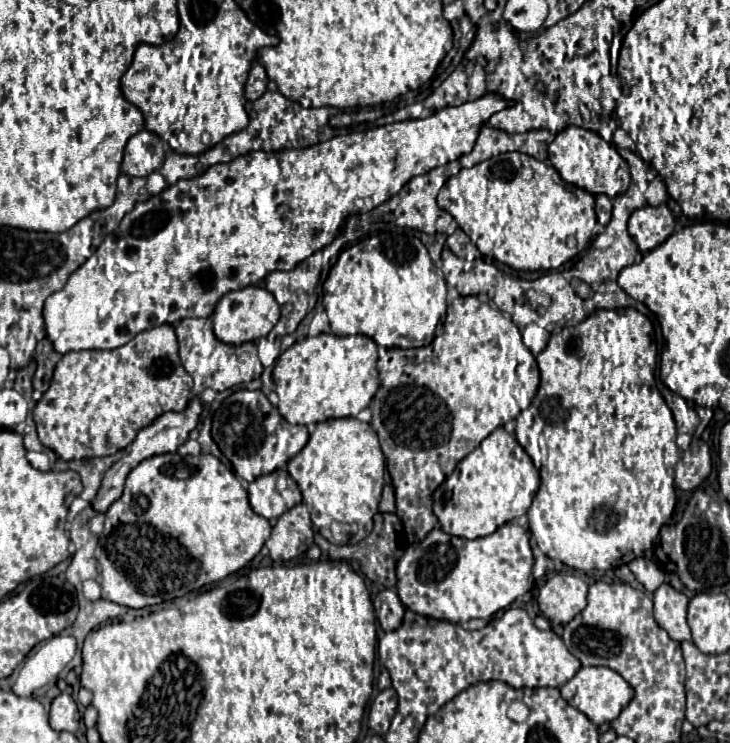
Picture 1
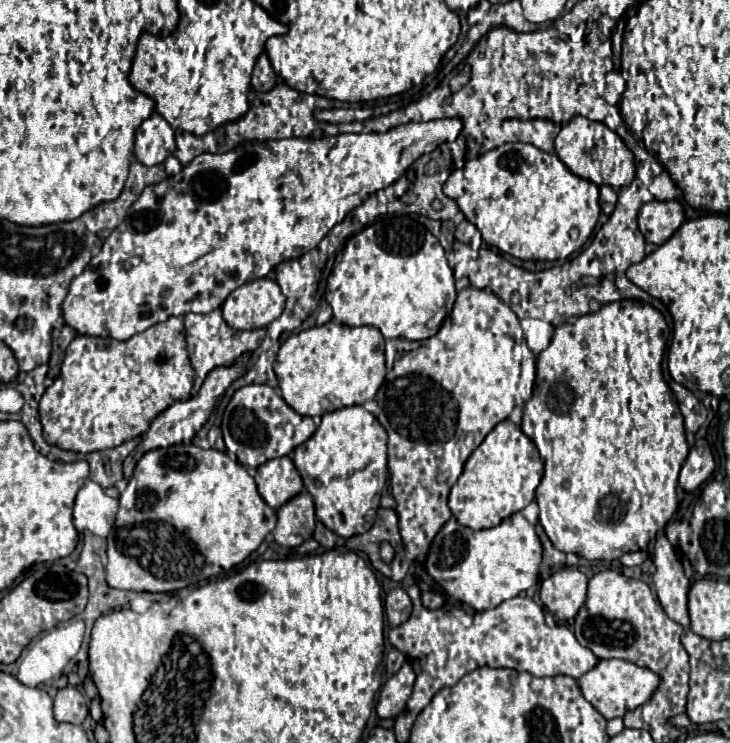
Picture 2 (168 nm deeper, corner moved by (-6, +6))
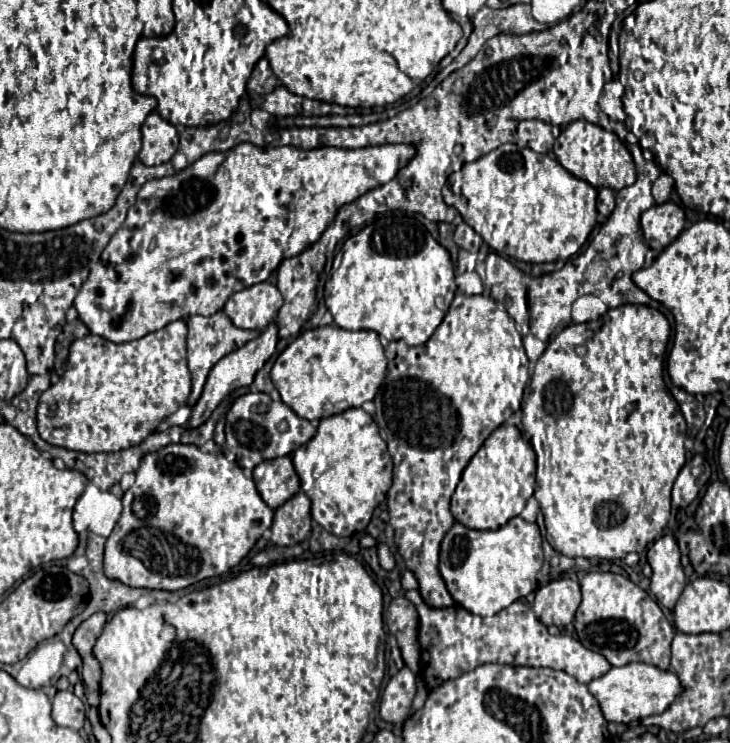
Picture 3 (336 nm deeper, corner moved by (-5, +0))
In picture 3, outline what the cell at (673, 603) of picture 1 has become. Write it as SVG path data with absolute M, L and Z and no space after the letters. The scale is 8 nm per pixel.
M665 534L653 543L647 552L647 560L653 568L651 592L657 602L673 610L687 580L681 568L681 552L673 534Z

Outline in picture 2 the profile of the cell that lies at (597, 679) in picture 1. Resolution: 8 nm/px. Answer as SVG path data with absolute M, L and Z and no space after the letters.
M600 660L590 672L586 672L584 676L578 678L578 686L584 694L584 698L606 718L612 720L616 716L624 716L628 710L638 708L640 704L644 704L652 692L656 690L660 678L648 670L648 668L640 668L632 662L626 660Z

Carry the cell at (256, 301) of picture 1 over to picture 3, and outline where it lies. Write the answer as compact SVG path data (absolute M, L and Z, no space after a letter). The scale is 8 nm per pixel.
M259 282L241 292L235 292L223 312L239 328L263 330L277 316L283 306L283 296L271 282Z

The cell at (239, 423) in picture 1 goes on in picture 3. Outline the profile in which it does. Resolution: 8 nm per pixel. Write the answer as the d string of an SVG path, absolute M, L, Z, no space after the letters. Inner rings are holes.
M249 392L241 398L237 398L227 412L227 424L225 424L225 434L227 434L227 448L237 456L239 466L253 470L257 464L277 458L277 456L287 456L295 448L307 444L313 434L315 426L309 420L299 418L289 406L283 402L273 402L269 394L263 392ZM287 422L285 432L279 430L279 424Z

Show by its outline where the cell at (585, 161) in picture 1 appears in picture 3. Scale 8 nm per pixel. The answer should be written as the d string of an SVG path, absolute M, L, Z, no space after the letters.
M585 120L571 122L555 140L553 152L565 170L569 170L573 176L589 182L595 188L621 190L635 182L633 156L629 154L625 144L613 132L607 132L605 128L601 128L597 124L591 124Z

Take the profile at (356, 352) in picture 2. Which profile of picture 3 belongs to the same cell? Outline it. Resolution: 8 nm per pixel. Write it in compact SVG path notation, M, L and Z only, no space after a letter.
M335 324L301 332L275 360L271 380L281 400L301 418L319 420L373 400L387 374L387 358L373 330L343 330Z

